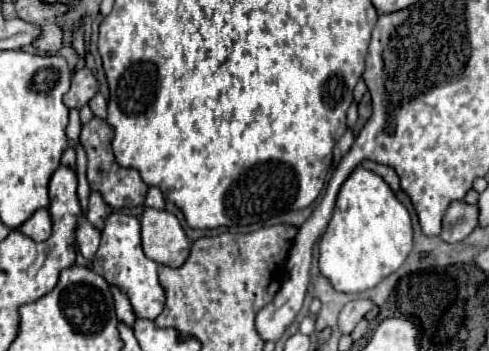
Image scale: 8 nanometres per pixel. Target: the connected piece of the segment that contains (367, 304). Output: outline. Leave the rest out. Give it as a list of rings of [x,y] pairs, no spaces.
[[[355,299],[351,303],[347,303],[339,315],[339,327],[341,333],[351,333],[353,327],[375,307],[375,303],[371,299]]]

